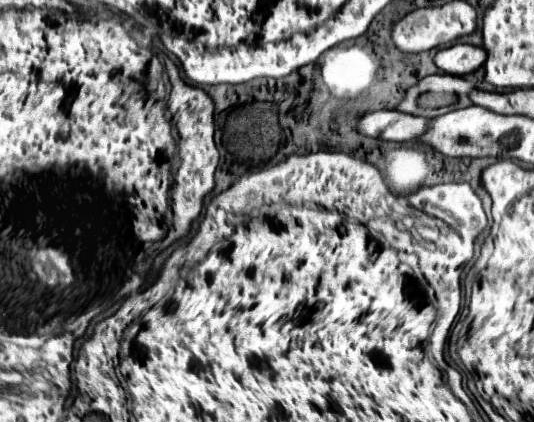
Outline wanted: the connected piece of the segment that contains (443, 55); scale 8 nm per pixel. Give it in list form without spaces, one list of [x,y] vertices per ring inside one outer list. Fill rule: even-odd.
[[[454,44],[450,48],[438,50],[434,64],[446,74],[464,76],[476,72],[484,64],[484,50],[470,44]]]

